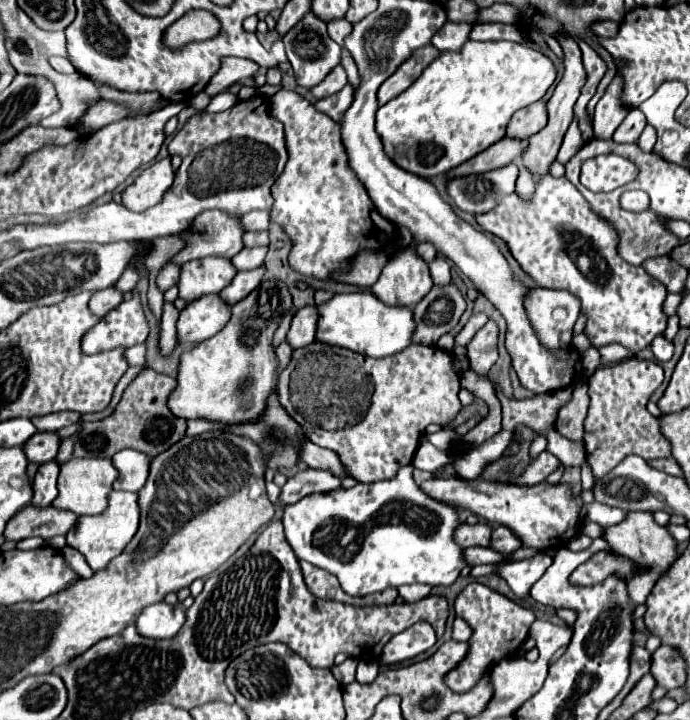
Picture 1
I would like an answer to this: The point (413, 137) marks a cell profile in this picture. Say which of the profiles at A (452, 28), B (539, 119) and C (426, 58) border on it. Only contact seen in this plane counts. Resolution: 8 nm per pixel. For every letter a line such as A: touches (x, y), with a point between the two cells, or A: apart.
A: touches (458, 50)
B: touches (517, 111)
C: touches (412, 82)

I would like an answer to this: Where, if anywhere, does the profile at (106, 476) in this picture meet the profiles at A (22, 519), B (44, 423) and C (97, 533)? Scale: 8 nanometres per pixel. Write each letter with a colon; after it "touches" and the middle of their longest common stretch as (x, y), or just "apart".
A: touches (65, 510)
B: apart
C: touches (101, 511)

